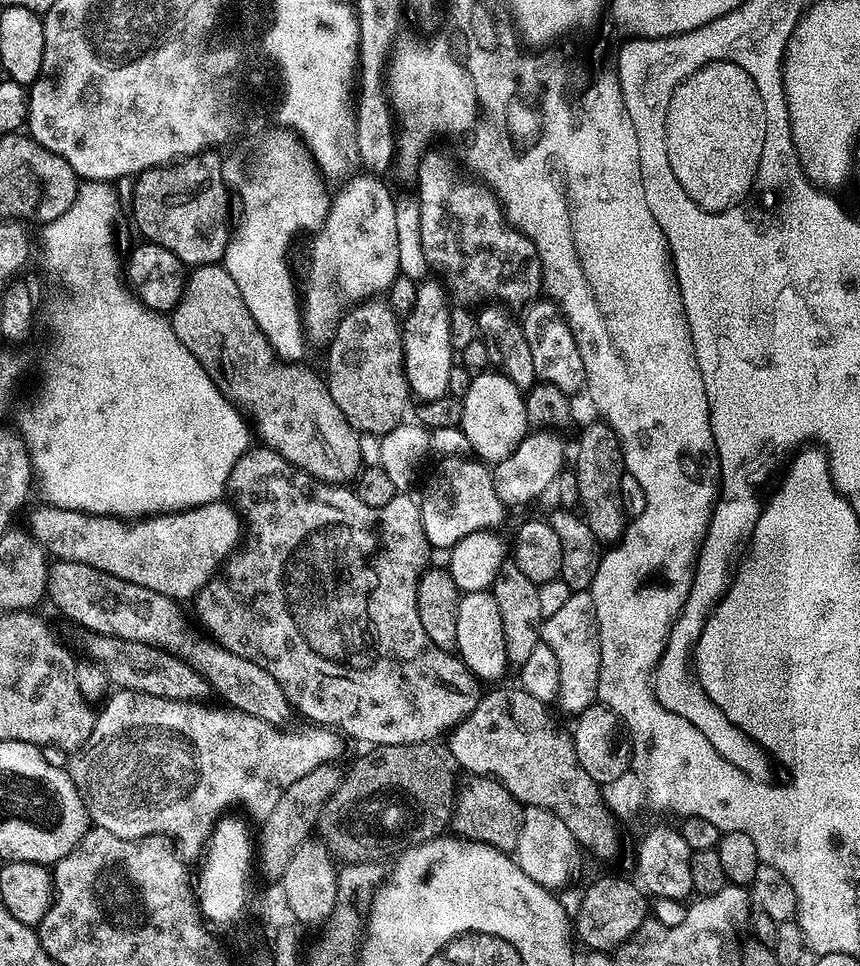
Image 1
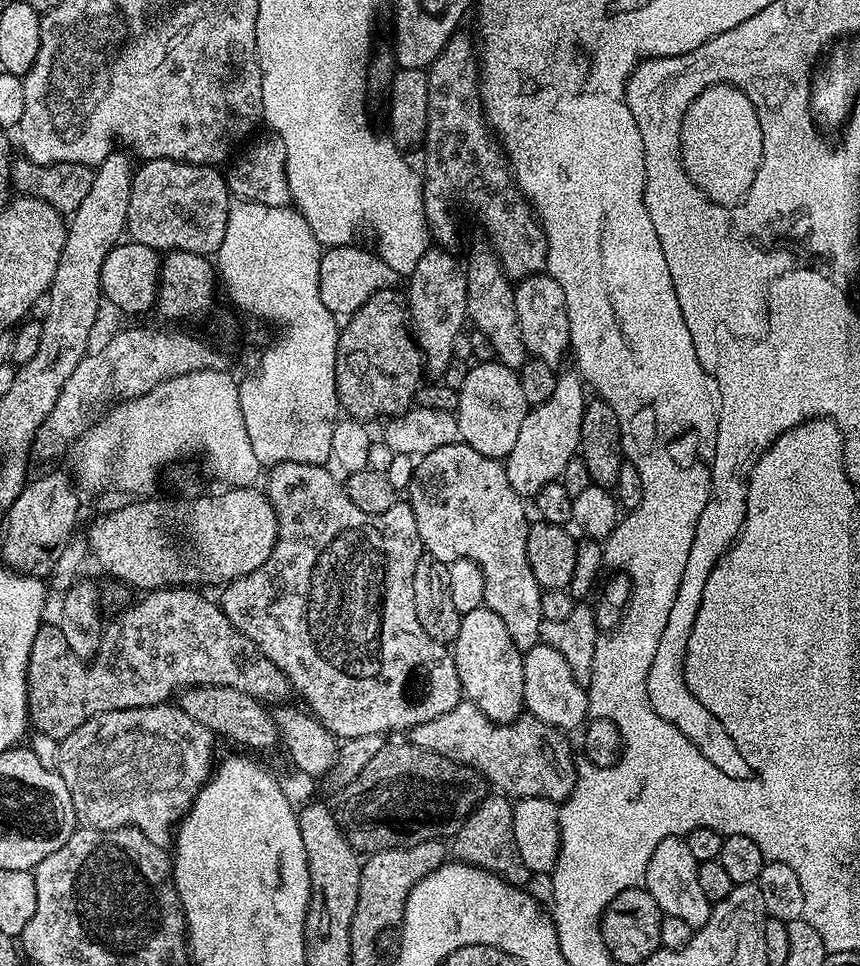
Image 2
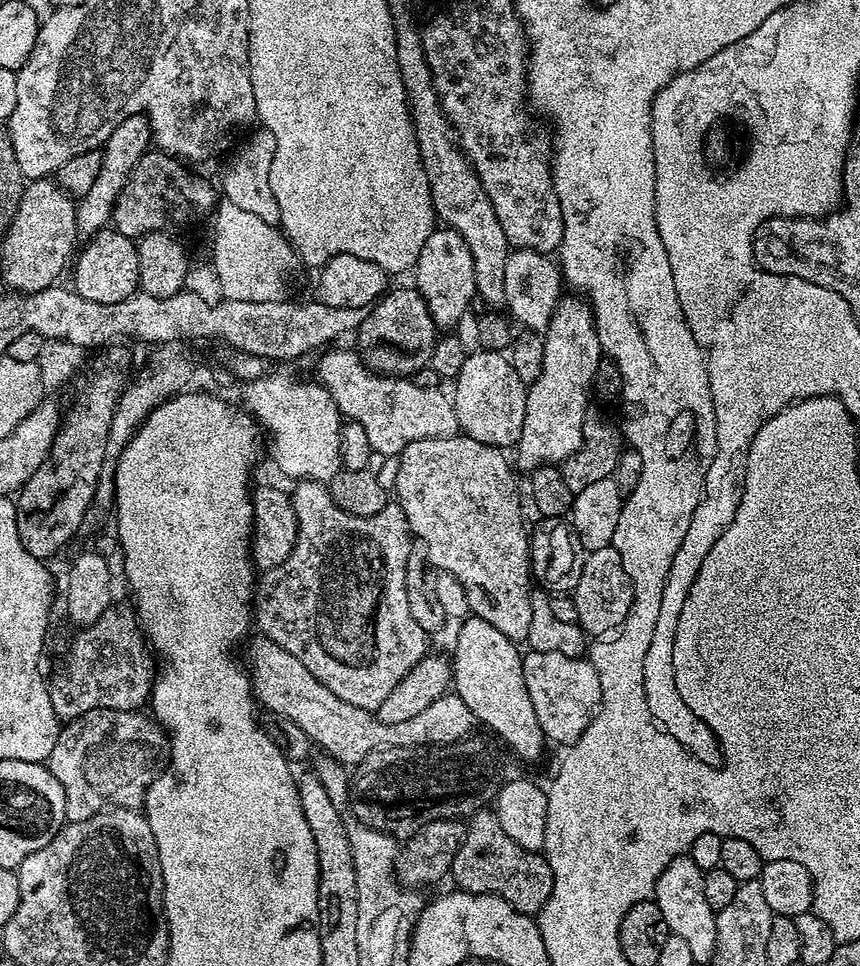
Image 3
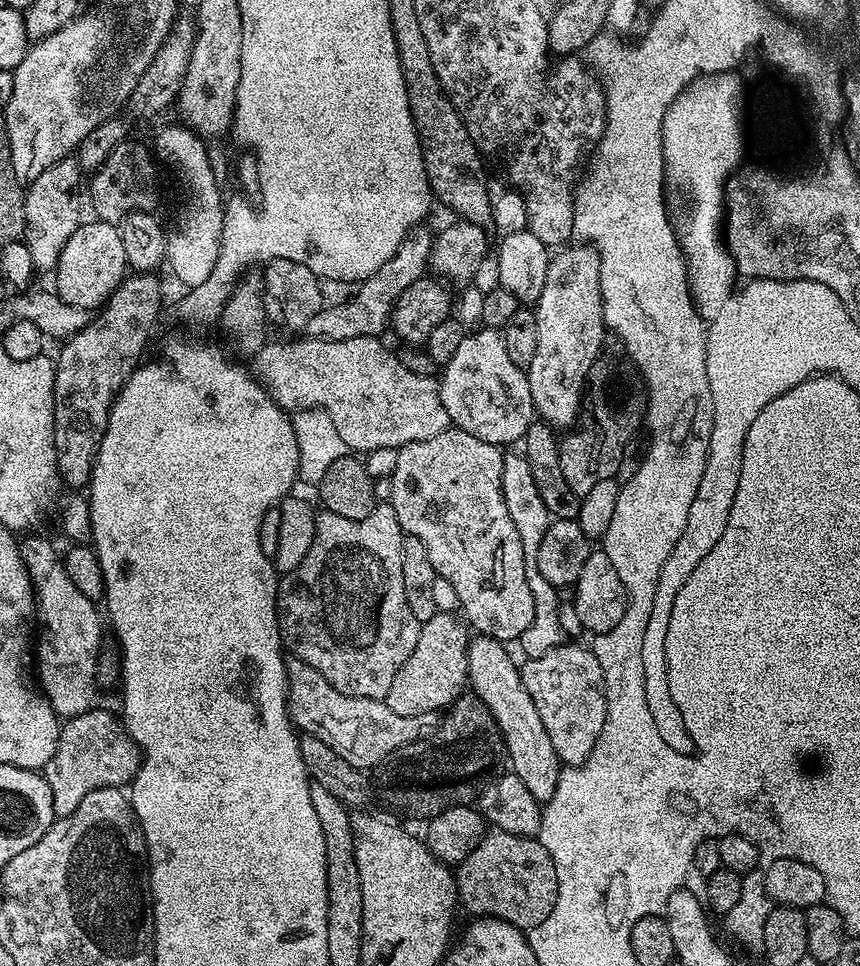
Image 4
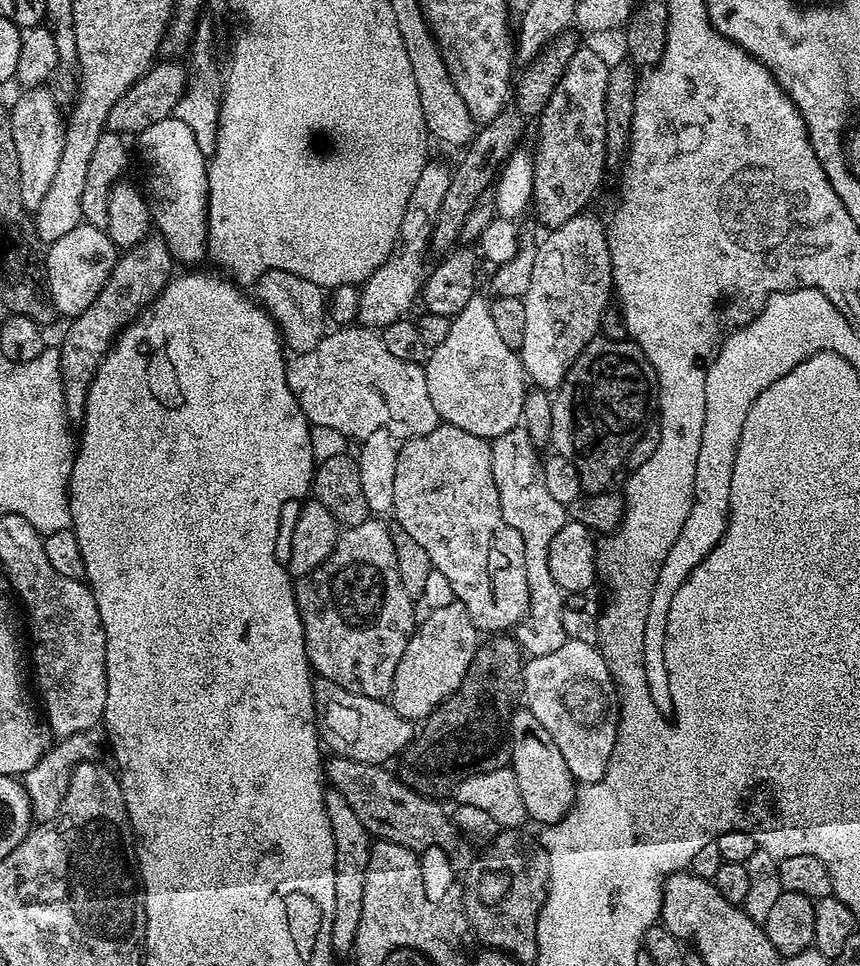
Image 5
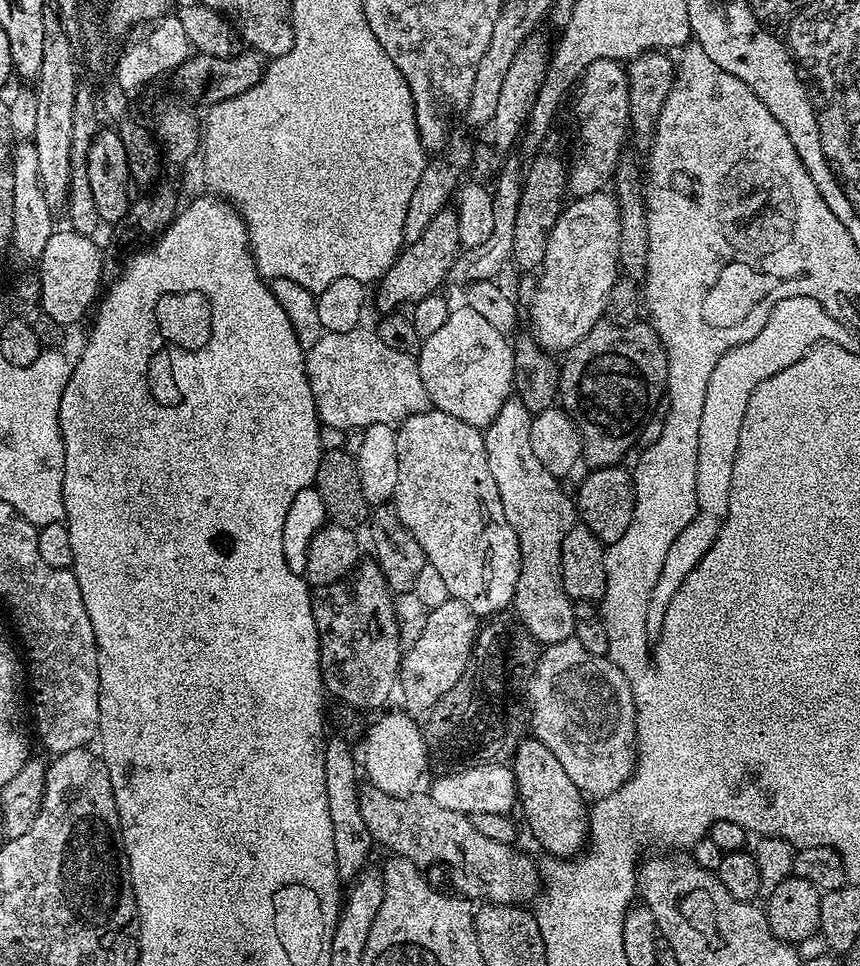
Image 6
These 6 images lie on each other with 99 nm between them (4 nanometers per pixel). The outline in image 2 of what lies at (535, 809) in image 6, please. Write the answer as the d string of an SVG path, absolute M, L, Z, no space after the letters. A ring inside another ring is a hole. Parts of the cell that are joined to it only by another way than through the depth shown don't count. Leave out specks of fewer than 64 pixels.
M489 608L463 613L454 645L460 691L486 718L509 724L525 711L524 653L510 638L502 618Z

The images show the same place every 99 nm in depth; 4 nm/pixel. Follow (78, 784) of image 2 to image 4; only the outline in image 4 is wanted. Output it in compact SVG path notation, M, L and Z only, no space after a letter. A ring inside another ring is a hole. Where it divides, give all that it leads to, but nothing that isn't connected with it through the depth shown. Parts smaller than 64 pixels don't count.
M97 706L91 708L86 714L71 717L61 727L58 750L54 750L54 758L50 758L50 762L42 769L44 781L50 786L50 794L54 798L54 810L57 817L74 814L74 810L78 810L78 802L82 802L82 798L86 798L86 794L90 794L90 790L123 789L125 786L131 785L132 779L136 776L142 763L142 749L128 737L117 713L112 712L107 712L103 706Z

